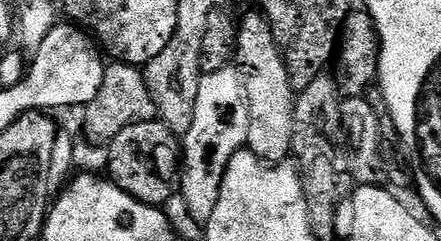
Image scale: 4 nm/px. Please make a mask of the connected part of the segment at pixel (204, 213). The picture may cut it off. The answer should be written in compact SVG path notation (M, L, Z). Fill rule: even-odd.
M229 66L204 72L198 86L198 102L194 106L194 126L182 136L182 175L178 189L197 225L207 225L210 214L214 214L226 166L230 158L247 145L249 130L250 110L240 69Z

